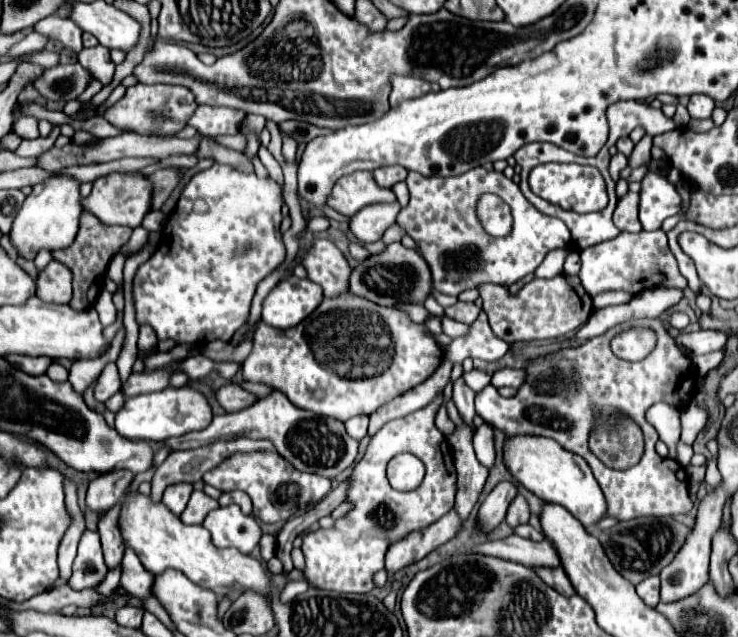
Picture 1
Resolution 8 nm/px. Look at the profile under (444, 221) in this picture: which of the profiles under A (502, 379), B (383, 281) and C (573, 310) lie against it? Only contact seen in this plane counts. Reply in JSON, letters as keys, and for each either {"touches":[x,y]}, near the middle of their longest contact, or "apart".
{"A":"apart","B":{"touches":[428,267]},"C":{"touches":[492,283]}}

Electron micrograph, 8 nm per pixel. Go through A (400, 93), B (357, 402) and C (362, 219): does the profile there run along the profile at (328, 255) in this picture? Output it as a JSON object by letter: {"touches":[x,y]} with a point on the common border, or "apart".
{"A":"apart","B":{"touches":[335,295]},"C":"apart"}

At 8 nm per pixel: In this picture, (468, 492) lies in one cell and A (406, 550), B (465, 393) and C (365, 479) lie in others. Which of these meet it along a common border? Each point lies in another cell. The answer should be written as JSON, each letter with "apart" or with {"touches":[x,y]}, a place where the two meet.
{"A":{"touches":[458,516]},"B":{"touches":[461,417]},"C":{"touches":[455,471]}}

